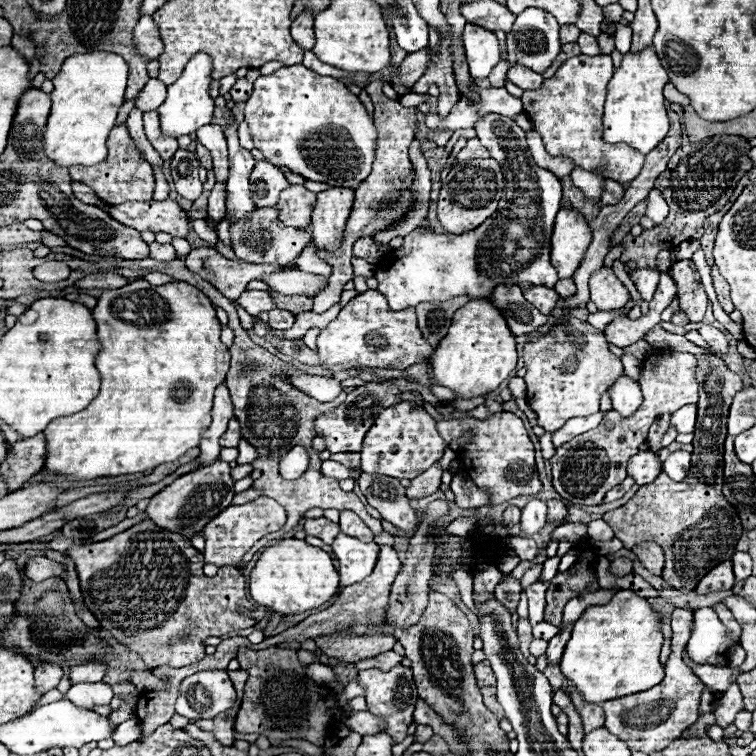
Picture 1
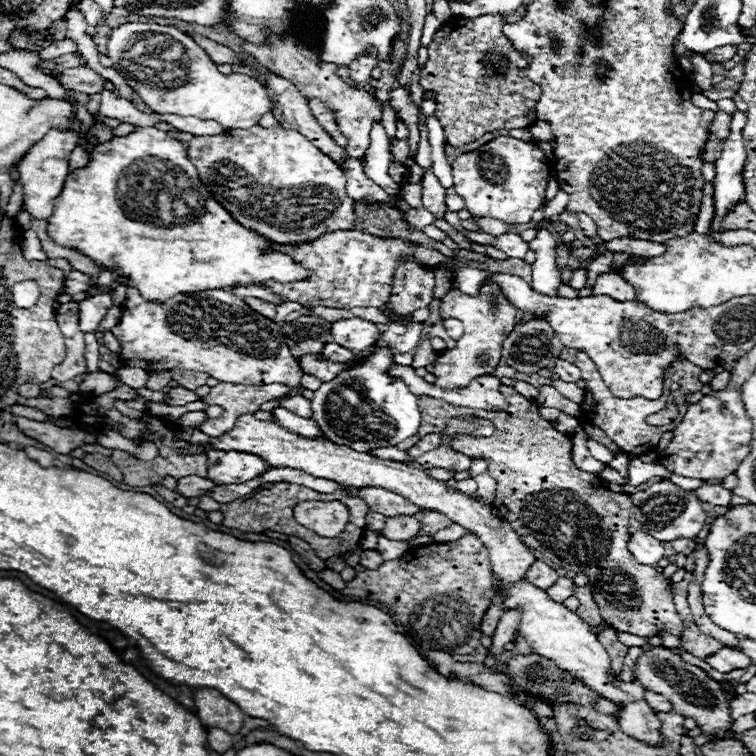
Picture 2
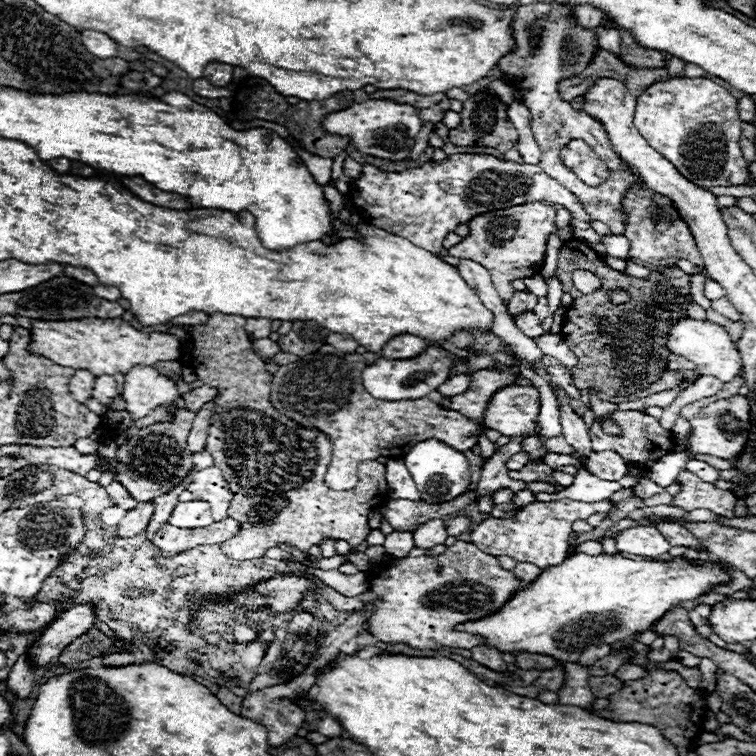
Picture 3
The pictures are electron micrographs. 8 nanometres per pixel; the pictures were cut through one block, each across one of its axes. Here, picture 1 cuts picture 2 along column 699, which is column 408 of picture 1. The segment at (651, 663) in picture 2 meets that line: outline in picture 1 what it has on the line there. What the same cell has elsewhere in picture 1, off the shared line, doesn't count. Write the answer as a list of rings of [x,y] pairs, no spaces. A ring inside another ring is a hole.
[[[402,664],[394,666],[392,670],[384,672],[380,670],[380,674],[376,674],[376,670],[362,670],[358,674],[358,682],[366,688],[366,704],[368,704],[368,712],[376,714],[376,716],[384,716],[388,722],[388,734],[394,738],[394,742],[402,742],[406,738],[406,730],[412,724],[412,712],[418,700],[418,692],[416,692],[416,684],[412,678],[412,668],[406,668]]]

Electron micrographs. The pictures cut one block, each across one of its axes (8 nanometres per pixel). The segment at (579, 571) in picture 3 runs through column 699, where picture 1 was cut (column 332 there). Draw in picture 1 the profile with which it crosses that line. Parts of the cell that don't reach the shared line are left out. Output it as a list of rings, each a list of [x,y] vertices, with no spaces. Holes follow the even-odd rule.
[[[286,538],[262,552],[250,574],[250,594],[260,606],[288,616],[302,614],[328,602],[332,596],[336,596],[338,582],[340,578],[328,552],[306,544],[304,540]]]

